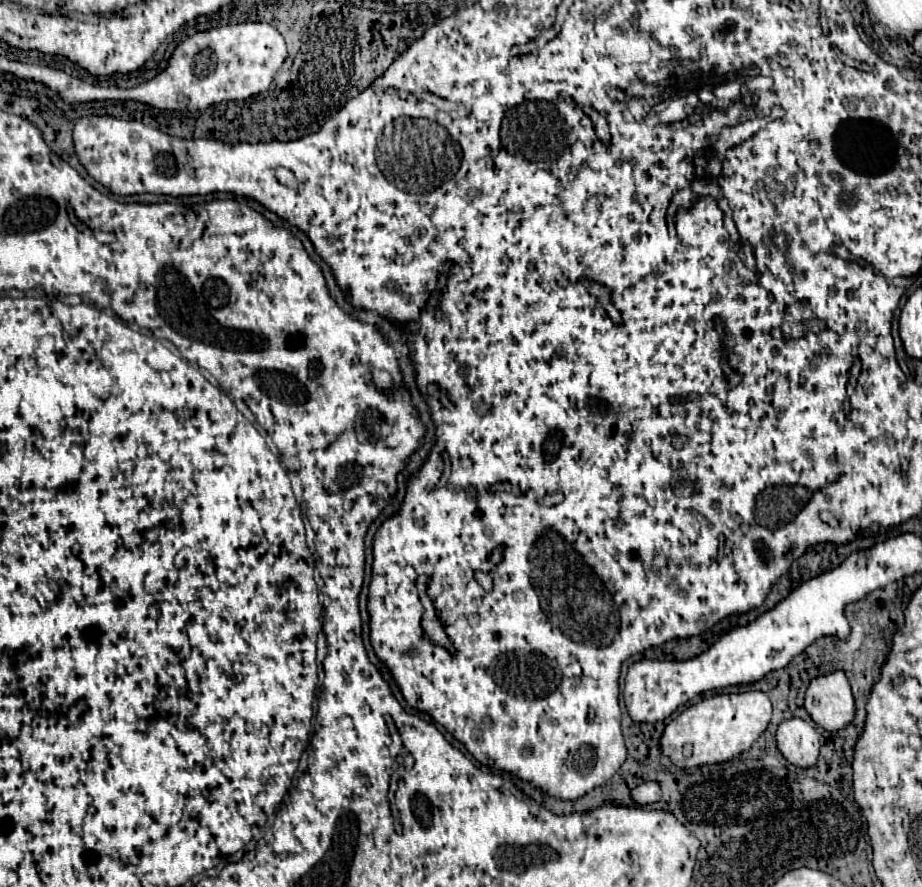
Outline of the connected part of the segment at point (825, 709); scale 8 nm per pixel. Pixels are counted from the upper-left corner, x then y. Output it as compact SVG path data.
M843 672L811 680L805 694L805 710L827 732L843 730L855 716L855 700Z

